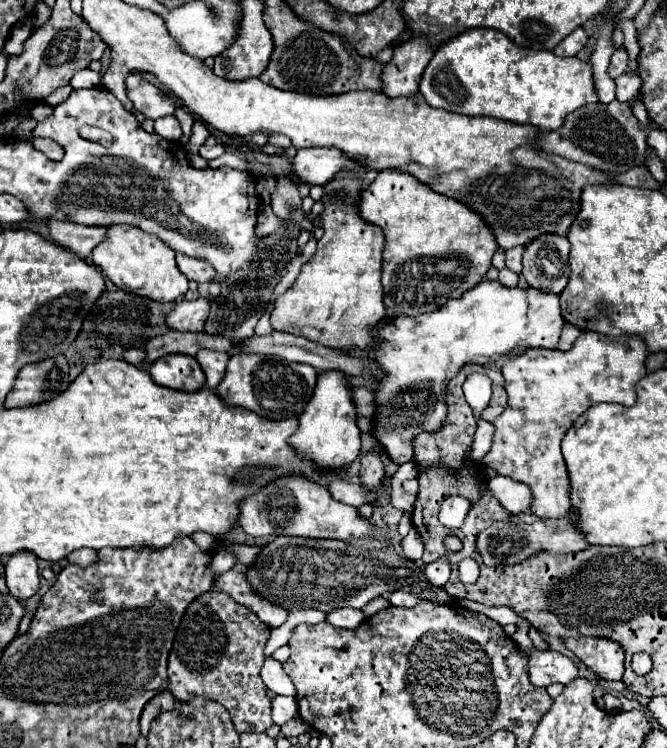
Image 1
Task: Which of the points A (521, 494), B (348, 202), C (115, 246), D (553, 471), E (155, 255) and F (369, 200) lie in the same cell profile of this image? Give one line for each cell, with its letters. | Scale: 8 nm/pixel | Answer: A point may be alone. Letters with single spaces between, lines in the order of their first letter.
A
B
C E
D
F

